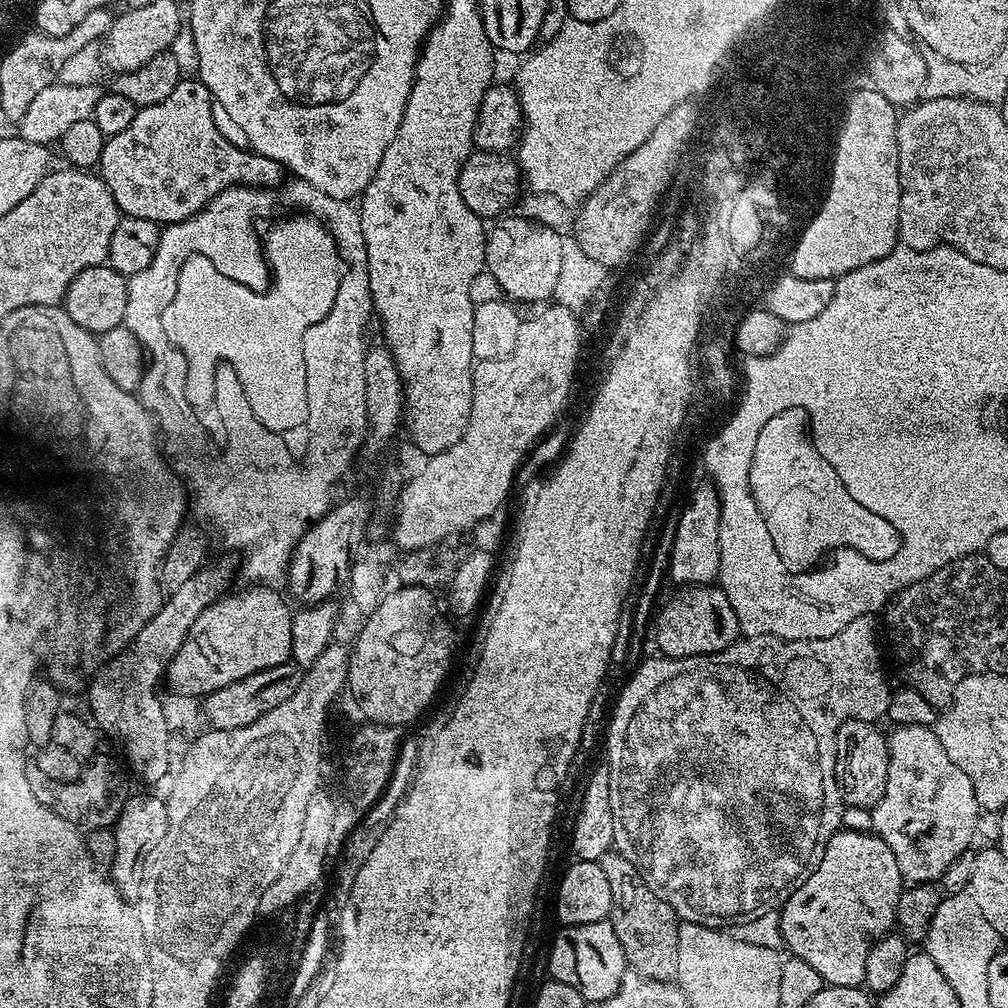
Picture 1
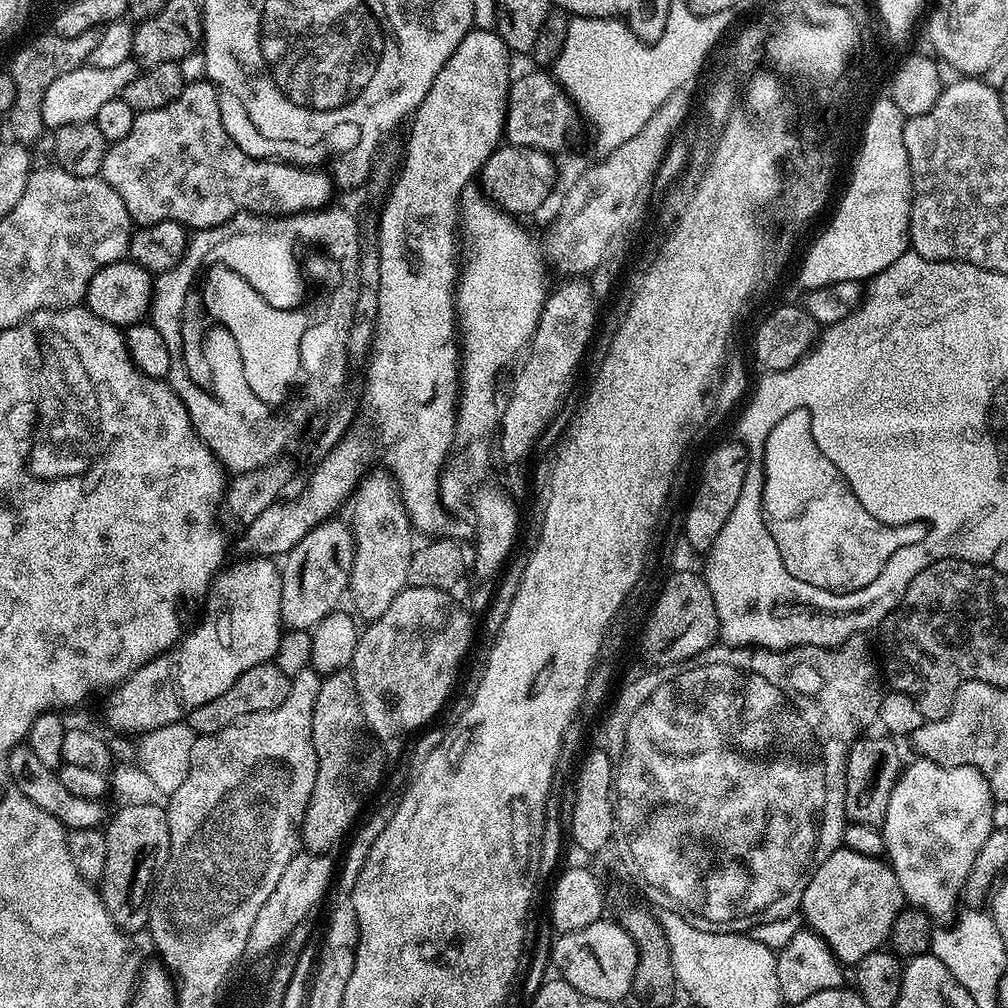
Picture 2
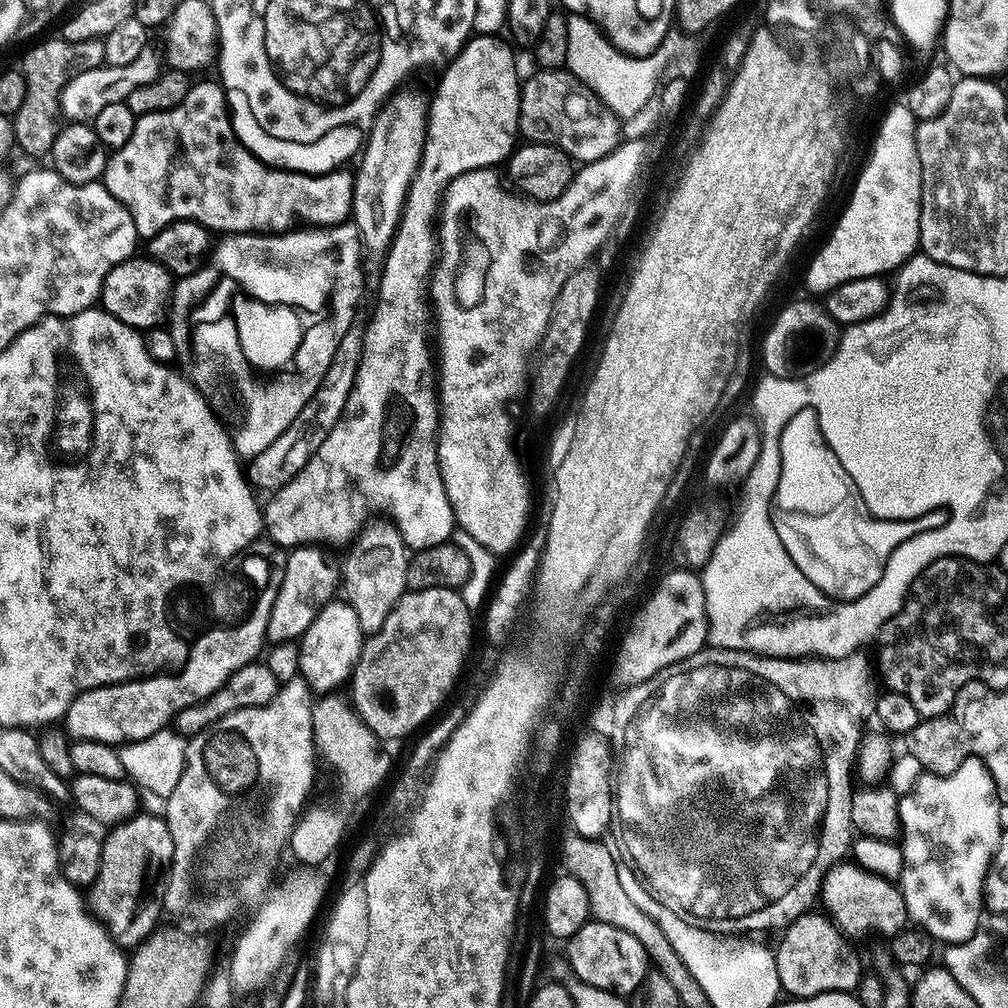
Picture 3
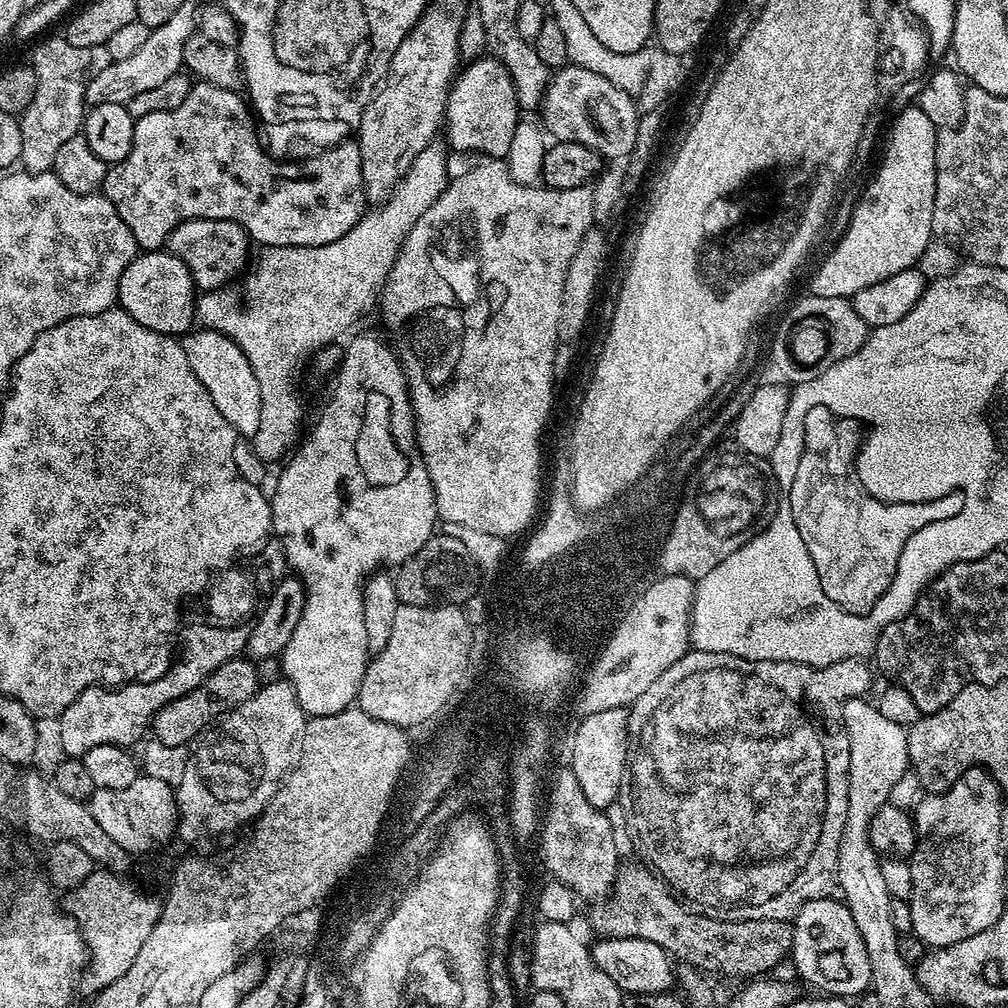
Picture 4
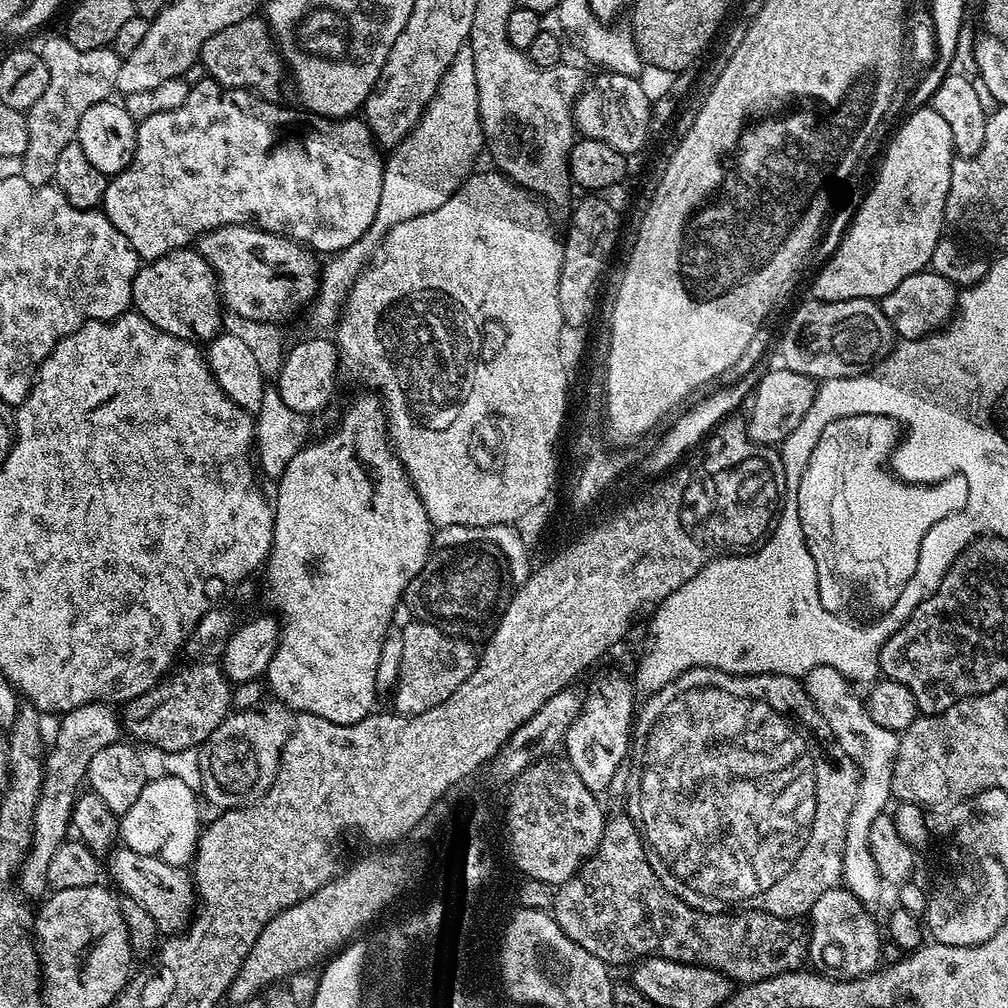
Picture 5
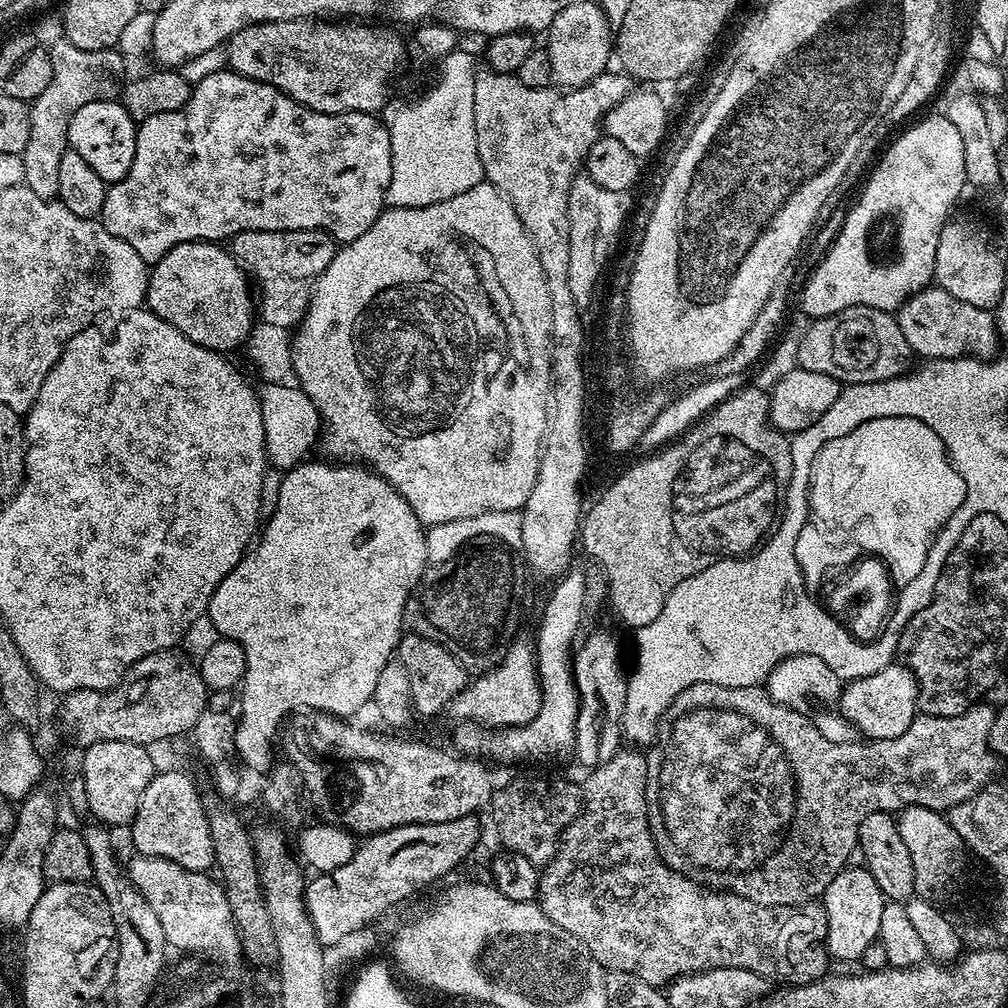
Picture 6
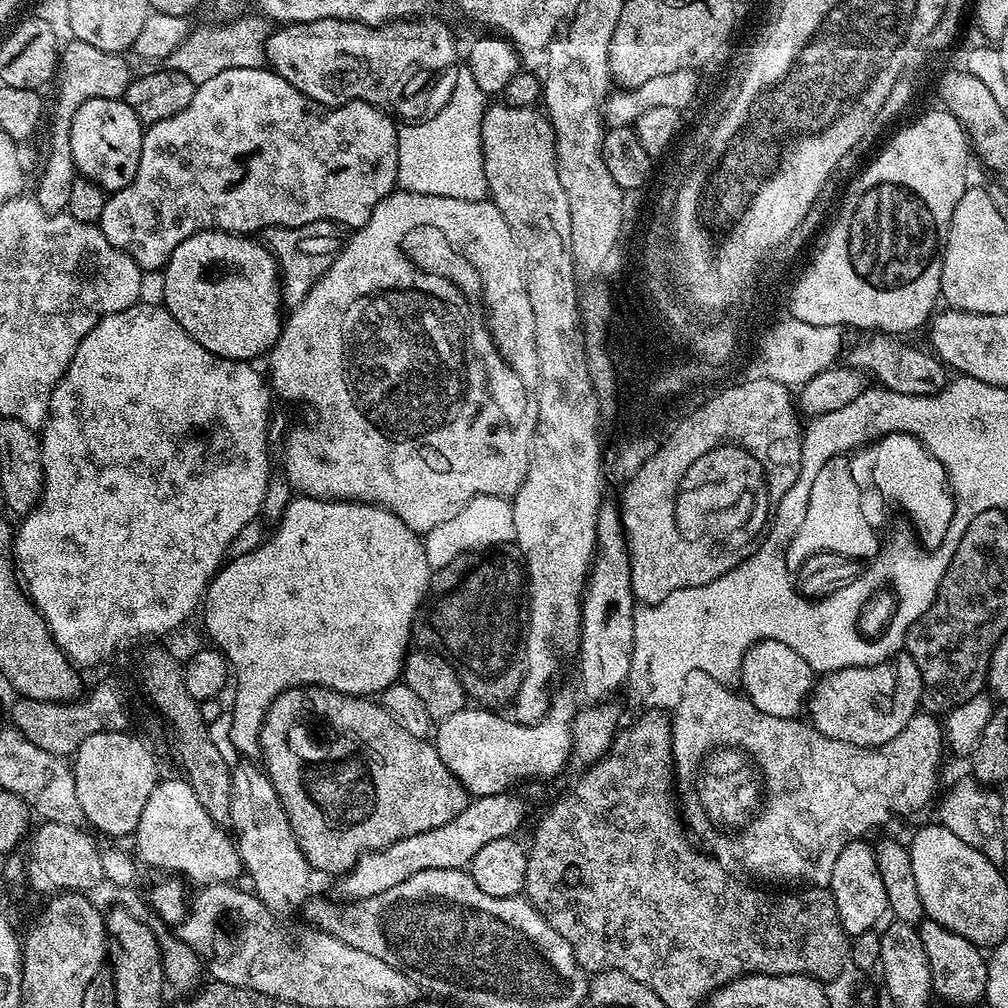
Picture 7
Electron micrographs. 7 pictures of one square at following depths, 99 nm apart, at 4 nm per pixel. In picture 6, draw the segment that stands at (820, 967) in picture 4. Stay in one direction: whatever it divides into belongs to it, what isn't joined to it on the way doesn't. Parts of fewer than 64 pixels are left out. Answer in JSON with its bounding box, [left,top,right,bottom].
[822,866,886,960]

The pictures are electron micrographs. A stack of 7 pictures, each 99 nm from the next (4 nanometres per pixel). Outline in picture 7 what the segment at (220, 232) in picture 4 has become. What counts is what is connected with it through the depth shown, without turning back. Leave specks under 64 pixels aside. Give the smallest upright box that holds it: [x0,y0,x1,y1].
[266,220,346,309]

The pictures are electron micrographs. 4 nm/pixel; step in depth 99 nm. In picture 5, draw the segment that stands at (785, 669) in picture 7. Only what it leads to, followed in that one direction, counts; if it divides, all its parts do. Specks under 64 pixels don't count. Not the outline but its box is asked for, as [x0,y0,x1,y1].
[803,666,900,909]

